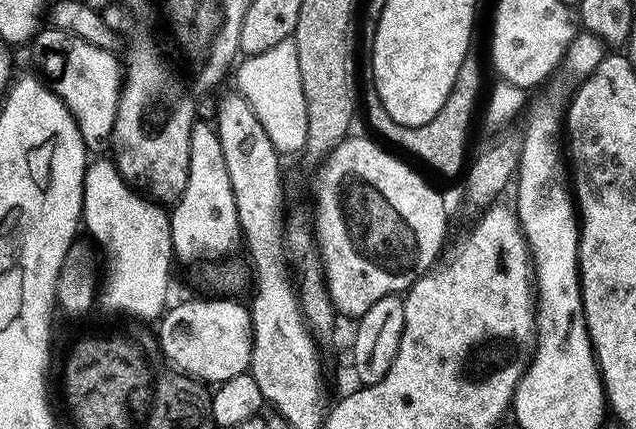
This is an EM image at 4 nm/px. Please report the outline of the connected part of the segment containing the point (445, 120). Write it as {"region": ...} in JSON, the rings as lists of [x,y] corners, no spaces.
{"region":[[[471,54],[464,58],[460,70],[456,70],[456,82],[452,82],[452,90],[444,106],[440,106],[436,118],[432,118],[432,122],[424,122],[424,126],[397,124],[388,114],[388,110],[384,110],[373,83],[363,83],[360,88],[360,104],[361,107],[362,104],[366,107],[367,122],[379,132],[377,135],[383,141],[391,140],[395,149],[403,148],[404,151],[411,152],[416,159],[423,160],[432,171],[439,172],[442,176],[454,176],[458,171],[461,173],[468,160],[466,143],[470,140],[470,119],[474,116],[474,107],[477,106],[478,95],[482,92],[482,68],[478,65],[476,56]]]}

